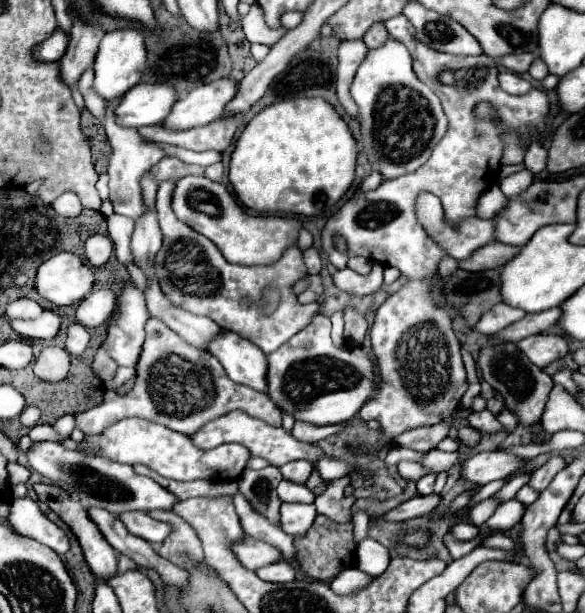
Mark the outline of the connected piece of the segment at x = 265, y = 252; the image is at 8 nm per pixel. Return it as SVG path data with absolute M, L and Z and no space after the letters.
M183 177L175 183L171 207L179 221L187 223L197 233L211 239L229 263L239 265L269 265L275 263L281 253L297 241L299 221L283 215L249 215L233 199L223 183L215 183L207 177Z

